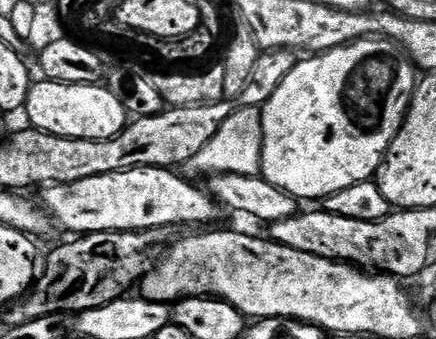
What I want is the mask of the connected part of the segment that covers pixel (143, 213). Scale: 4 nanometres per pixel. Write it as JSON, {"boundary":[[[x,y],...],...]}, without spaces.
{"boundary":[[[139,167],[138,169],[130,169],[122,173],[102,173],[102,177],[86,177],[86,181],[74,181],[73,183],[54,183],[43,188],[44,200],[42,206],[57,224],[60,223],[68,231],[73,231],[73,236],[79,237],[89,235],[90,233],[102,233],[103,231],[155,231],[157,229],[165,229],[164,227],[176,227],[179,223],[204,223],[200,225],[216,225],[220,219],[222,206],[219,200],[213,198],[207,190],[195,187],[192,183],[187,183],[175,170],[166,167]]]}

